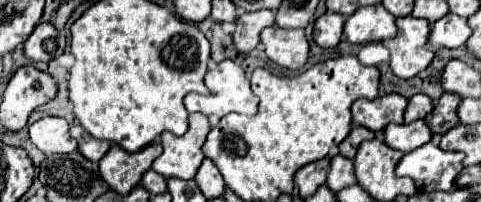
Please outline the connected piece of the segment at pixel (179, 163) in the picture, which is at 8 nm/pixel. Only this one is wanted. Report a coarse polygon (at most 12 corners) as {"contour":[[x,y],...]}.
{"contour":[[190,113],[188,131],[164,131],[152,169],[162,177],[194,179],[210,123]]}

